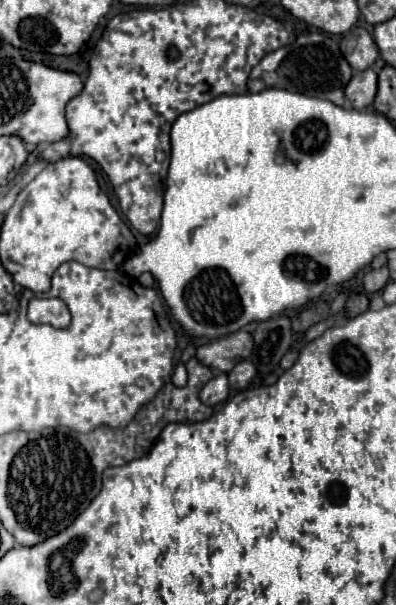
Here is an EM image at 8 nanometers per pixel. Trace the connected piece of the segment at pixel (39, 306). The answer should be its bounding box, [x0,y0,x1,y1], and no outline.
[28,298,70,328]

